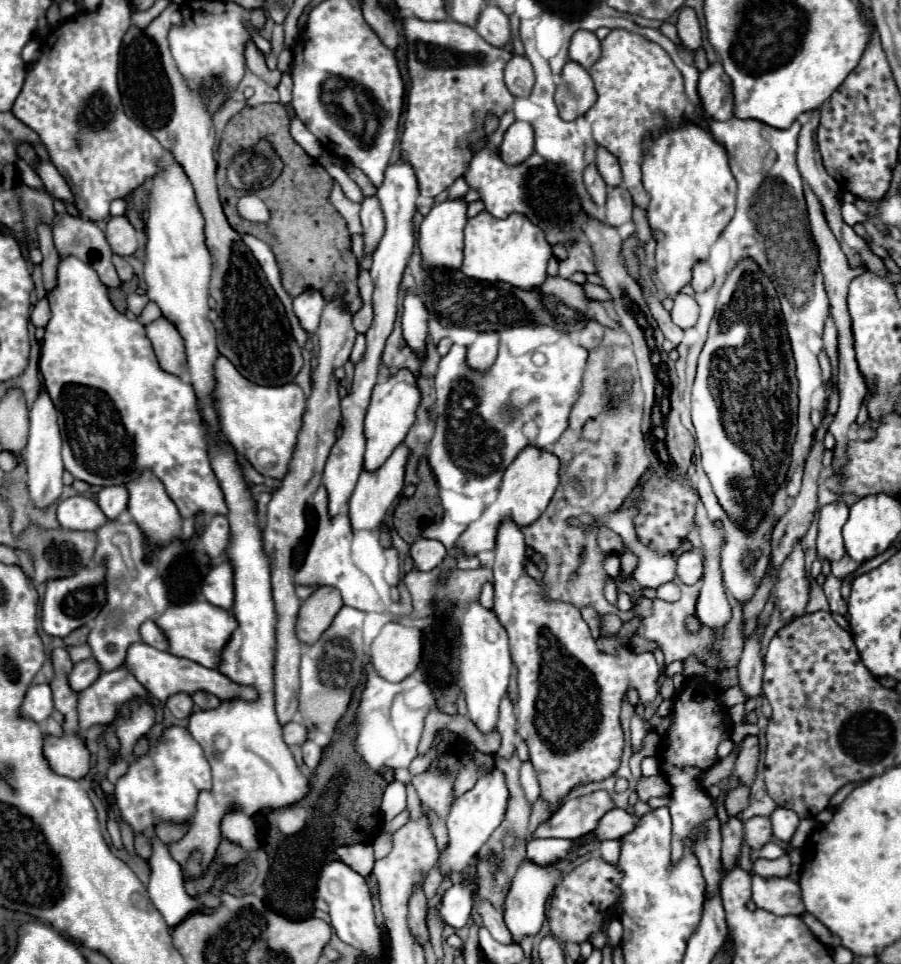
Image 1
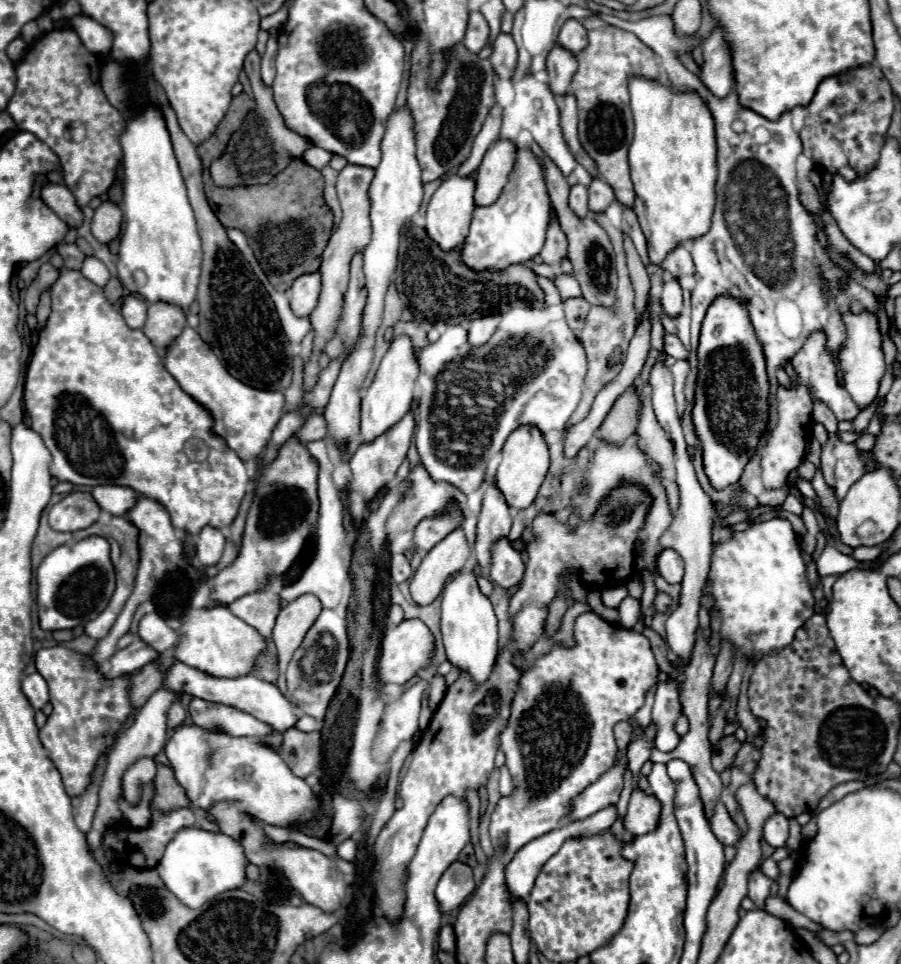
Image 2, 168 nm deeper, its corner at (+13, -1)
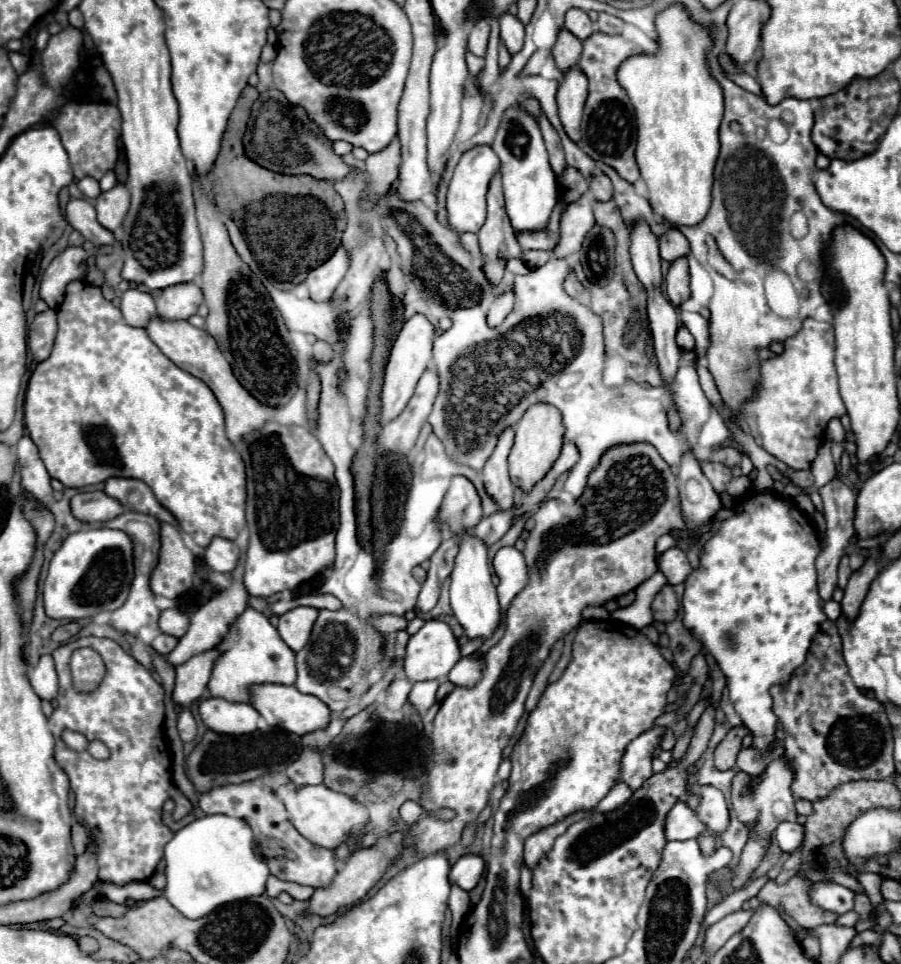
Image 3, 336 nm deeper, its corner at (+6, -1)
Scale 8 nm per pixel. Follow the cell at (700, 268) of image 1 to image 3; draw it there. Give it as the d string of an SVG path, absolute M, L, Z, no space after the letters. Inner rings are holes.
M675 227L659 237L659 249L661 249L661 259L665 261L675 261L679 257L689 255L687 237L683 237L683 233Z

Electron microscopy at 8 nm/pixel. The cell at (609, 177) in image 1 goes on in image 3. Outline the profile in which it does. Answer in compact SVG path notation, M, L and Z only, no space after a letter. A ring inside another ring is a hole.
M571 67L563 73L557 89L557 107L561 123L573 141L579 141L579 125L583 105L587 101L587 77L579 67Z

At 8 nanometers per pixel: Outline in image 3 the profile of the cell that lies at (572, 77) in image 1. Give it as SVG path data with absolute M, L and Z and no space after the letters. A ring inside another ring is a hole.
M561 29L559 31L559 37L557 37L557 43L553 47L553 59L557 63L557 67L565 73L567 69L575 67L577 61L579 61L579 53L581 53L583 45L581 41L567 29Z

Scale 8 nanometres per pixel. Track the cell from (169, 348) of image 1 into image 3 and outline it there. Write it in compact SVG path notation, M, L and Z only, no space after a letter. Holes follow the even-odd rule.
M193 281L163 289L157 297L157 315L163 319L189 319L203 303L203 293Z

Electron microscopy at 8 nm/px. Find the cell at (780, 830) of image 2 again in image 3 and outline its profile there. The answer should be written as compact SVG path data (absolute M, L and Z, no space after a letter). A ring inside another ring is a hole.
M783 821L777 829L775 829L775 839L779 843L779 847L785 853L795 853L805 839L805 827L801 823L791 823L791 821Z

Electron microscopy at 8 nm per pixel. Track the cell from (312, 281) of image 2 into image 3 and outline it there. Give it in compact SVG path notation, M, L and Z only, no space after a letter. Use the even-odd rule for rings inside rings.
M343 245L337 247L337 251L331 255L331 259L327 259L323 265L315 267L307 279L305 285L309 289L311 299L315 301L329 301L337 289L337 285L341 283L343 275L349 269L349 253L345 251Z

